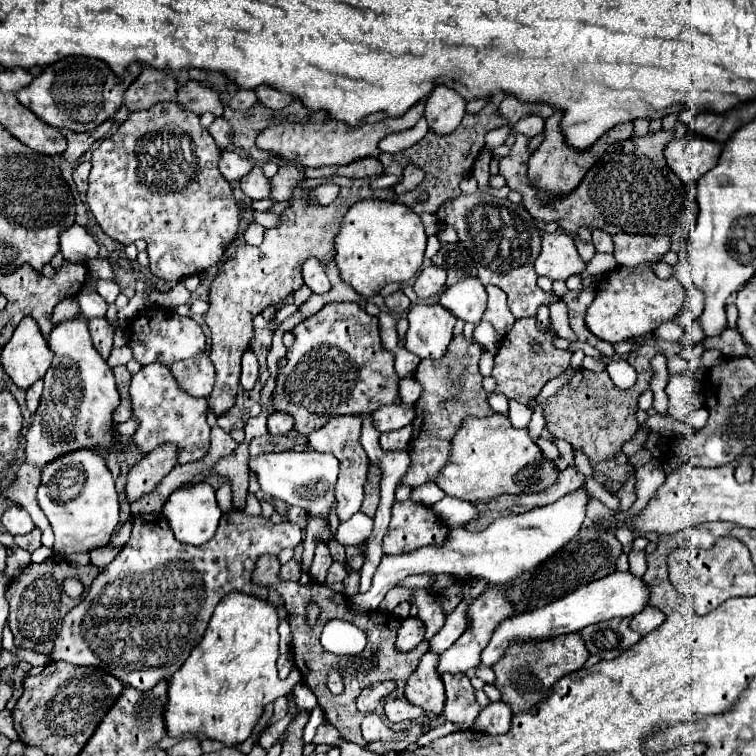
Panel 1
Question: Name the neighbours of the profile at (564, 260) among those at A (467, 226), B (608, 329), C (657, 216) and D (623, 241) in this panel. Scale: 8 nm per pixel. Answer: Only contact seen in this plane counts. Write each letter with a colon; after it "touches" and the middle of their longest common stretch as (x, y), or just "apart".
A: touches (539, 254)
B: apart
C: touches (566, 232)
D: apart

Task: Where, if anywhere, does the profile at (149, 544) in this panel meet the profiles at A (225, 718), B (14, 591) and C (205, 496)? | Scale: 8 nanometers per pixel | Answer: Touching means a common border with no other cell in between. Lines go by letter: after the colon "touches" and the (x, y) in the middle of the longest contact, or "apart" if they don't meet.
A: touches (210, 619)
B: touches (60, 628)
C: touches (183, 542)

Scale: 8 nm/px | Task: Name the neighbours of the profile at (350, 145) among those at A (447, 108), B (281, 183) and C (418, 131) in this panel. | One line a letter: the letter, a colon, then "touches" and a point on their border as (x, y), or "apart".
A: touches (423, 108)
B: touches (294, 163)
C: touches (398, 132)

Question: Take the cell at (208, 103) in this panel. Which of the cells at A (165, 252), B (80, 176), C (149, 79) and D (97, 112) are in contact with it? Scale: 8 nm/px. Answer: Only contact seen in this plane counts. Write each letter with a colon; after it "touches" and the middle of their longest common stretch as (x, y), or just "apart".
A: touches (186, 110)
B: apart
C: touches (176, 91)
D: apart

